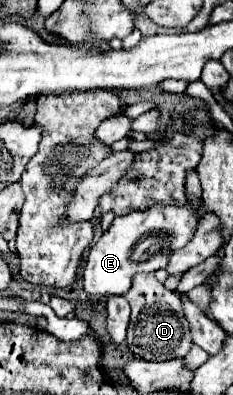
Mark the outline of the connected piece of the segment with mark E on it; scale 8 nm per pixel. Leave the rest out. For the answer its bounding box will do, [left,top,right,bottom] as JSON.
[83,197,203,295]

